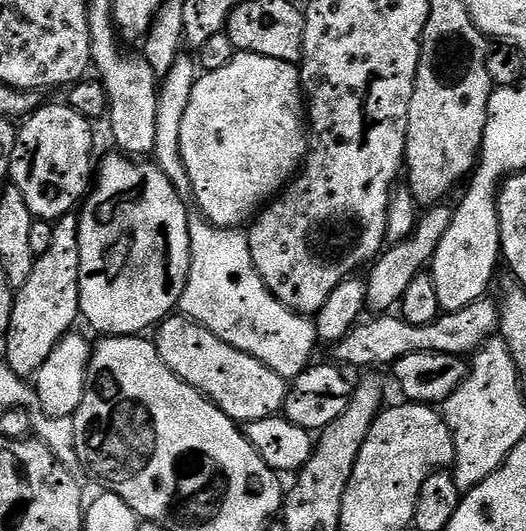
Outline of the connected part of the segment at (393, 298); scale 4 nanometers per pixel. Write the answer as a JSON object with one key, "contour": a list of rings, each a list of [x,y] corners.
{"contour":[[[447,205],[428,207],[422,212],[417,225],[405,241],[390,244],[370,264],[371,276],[366,276],[367,302],[366,310],[371,313],[387,313],[392,310],[391,306],[398,304],[403,298],[405,289],[409,289],[412,281],[434,260],[437,245],[441,245],[441,237],[445,237],[445,229],[449,229],[453,211]]]}

